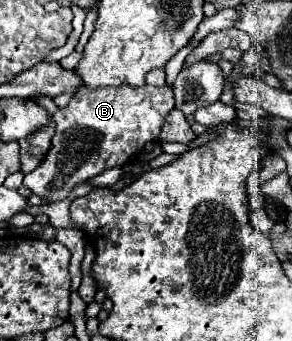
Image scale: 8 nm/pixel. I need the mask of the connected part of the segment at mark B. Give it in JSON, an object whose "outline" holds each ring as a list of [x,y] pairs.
{"outline":[[[119,86],[119,88],[79,88],[67,108],[59,108],[53,116],[57,130],[53,146],[37,170],[25,174],[23,184],[49,202],[63,200],[71,190],[107,168],[123,166],[133,156],[139,158],[143,146],[159,138],[165,116],[175,106],[169,86]]]}

